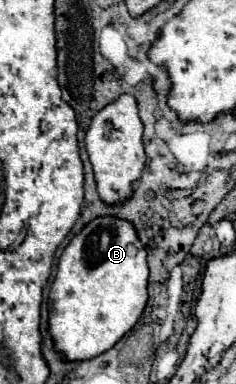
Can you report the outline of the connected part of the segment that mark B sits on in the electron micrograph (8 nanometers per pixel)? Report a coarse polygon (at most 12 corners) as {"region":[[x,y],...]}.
{"region":[[96,218],[50,288],[64,360],[110,350],[142,316],[149,267],[134,226]]}

